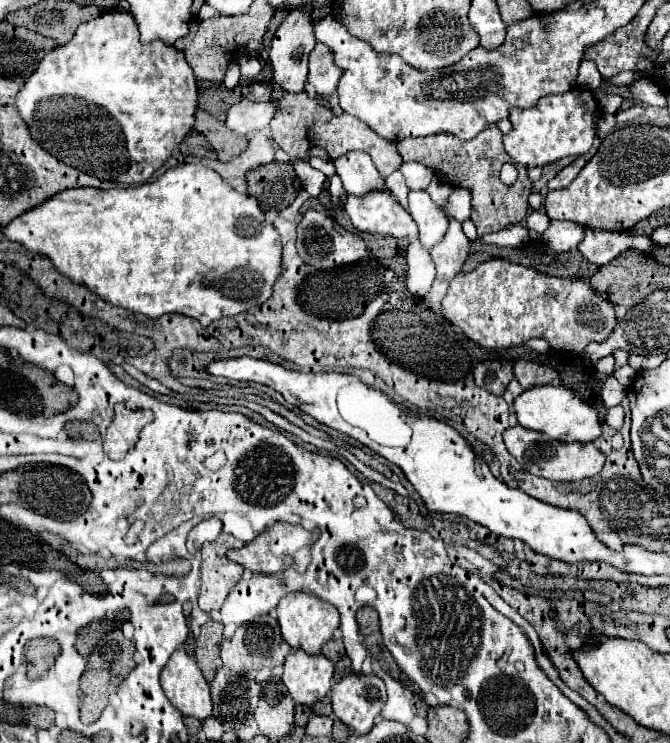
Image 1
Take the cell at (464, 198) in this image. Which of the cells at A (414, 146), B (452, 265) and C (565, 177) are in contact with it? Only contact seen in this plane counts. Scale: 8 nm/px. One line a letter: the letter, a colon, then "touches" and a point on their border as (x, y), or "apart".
A: touches (470, 195)
B: touches (455, 218)
C: apart

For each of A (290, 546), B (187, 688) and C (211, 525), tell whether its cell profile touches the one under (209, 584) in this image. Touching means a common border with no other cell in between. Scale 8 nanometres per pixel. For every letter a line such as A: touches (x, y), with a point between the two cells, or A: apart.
A: touches (231, 559)
B: apart
C: touches (212, 541)

